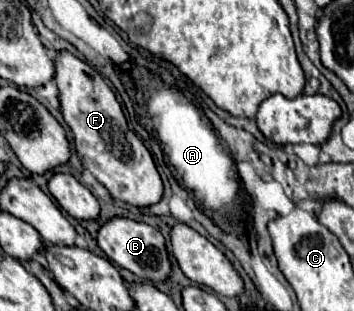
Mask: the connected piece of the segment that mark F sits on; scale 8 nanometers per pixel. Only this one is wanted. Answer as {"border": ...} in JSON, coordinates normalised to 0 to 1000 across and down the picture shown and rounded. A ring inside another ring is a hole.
{"border":[[[186,158],[158,164],[153,215],[153,267],[164,280],[169,357],[209,434],[209,473],[232,531],[311,614],[322,640],[384,666],[446,653],[463,601],[429,498],[407,473],[407,460],[362,415],[345,344],[328,325],[316,286],[282,248],[282,235]]]}

